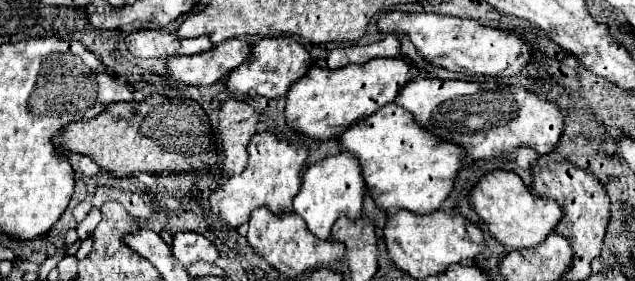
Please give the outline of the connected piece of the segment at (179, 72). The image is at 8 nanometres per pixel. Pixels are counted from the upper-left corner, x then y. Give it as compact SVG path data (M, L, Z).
M240 39L224 41L214 51L168 59L168 71L188 85L214 85L250 57L250 45Z

